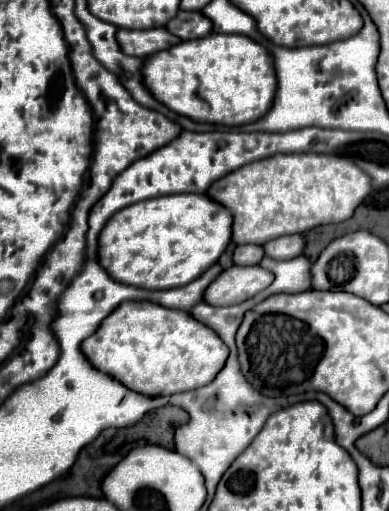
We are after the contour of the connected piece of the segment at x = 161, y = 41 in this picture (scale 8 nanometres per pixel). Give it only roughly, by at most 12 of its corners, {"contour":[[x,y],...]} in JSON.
{"contour":[[166,27],[118,31],[126,55],[148,59],[182,41]]}

